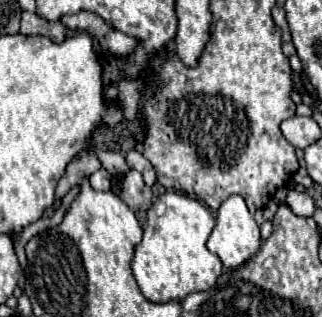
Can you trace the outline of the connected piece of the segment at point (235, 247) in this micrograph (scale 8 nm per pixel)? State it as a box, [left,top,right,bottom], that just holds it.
[208,196,262,270]

